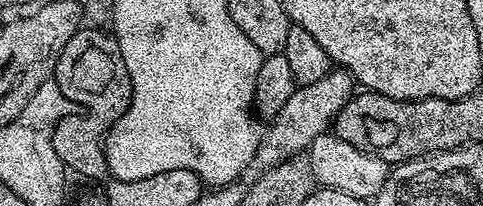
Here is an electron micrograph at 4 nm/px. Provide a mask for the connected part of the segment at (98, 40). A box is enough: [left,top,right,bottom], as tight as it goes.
[53,27,131,180]

